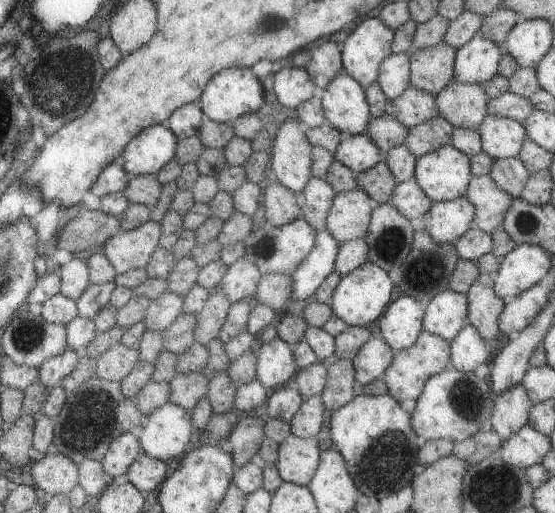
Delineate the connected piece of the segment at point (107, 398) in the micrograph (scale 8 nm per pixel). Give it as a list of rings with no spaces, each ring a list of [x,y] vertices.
[[[93,377],[66,393],[60,412],[51,419],[54,433],[52,445],[57,453],[68,457],[76,465],[84,459],[100,460],[108,445],[118,435],[137,432],[146,419],[147,416],[140,413],[134,399],[122,396],[119,382],[103,381]]]

